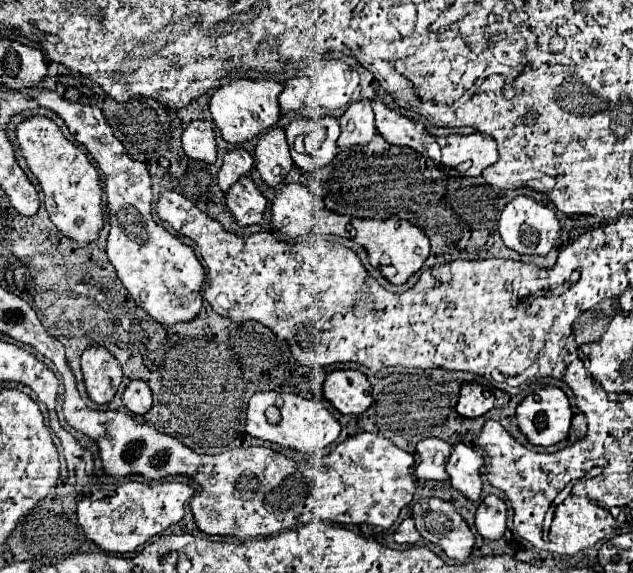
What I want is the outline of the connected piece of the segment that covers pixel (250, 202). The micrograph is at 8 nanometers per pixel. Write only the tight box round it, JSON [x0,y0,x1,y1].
[226,174,266,226]

